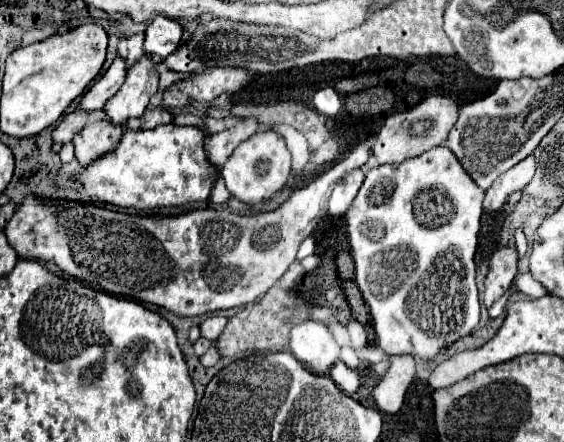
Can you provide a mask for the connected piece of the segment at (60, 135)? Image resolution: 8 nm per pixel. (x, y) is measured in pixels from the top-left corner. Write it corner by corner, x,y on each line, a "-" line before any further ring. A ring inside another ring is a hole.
80,110
64,116
64,120
52,130
52,142
56,144
72,142
72,138
84,128
86,120
88,120
88,112
80,112

